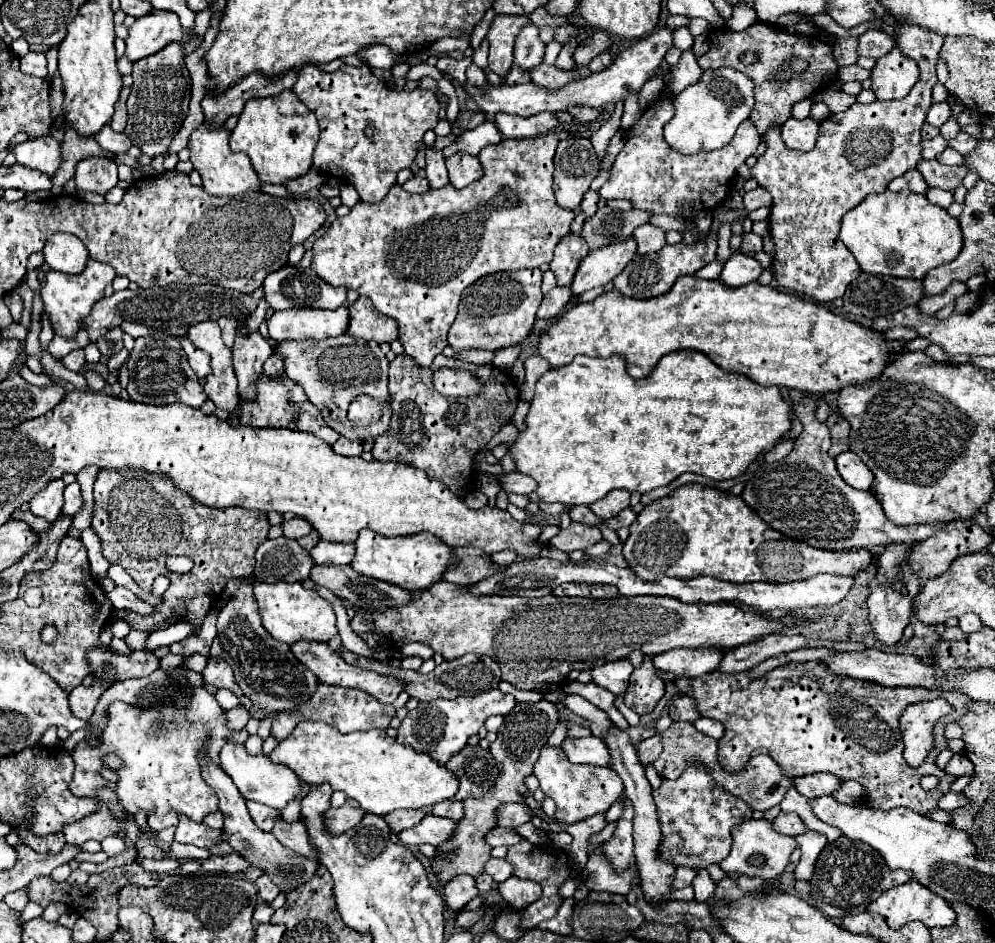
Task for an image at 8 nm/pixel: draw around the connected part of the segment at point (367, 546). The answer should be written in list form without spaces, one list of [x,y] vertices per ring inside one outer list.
[[[362,529],[354,545],[356,553],[350,563],[354,571],[370,579],[388,581],[406,589],[428,589],[442,579],[446,563],[454,563],[454,559],[450,559],[450,549],[430,533],[418,533],[408,537],[382,537],[370,529]]]

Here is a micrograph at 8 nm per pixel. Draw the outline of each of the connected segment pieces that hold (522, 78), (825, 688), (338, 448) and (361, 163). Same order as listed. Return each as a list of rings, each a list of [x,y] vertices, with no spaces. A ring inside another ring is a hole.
[[[512,65],[510,73],[504,77],[504,83],[506,85],[518,85],[518,83],[530,83],[530,75],[526,71],[522,71],[520,67]]]
[[[790,661],[758,679],[752,679],[748,671],[714,671],[696,679],[680,677],[674,683],[680,693],[696,699],[696,709],[702,717],[716,719],[724,725],[724,737],[718,741],[718,763],[724,771],[740,773],[752,751],[766,747],[770,757],[780,763],[790,777],[826,771],[842,781],[854,779],[864,785],[870,807],[884,811],[910,807],[922,815],[938,807],[938,799],[948,793],[954,783],[954,777],[948,777],[934,761],[936,755],[948,747],[948,739],[944,737],[946,725],[956,723],[972,703],[966,695],[926,691],[924,687],[884,687],[874,681],[834,675],[818,661]],[[938,697],[954,703],[954,713],[938,721],[934,749],[926,761],[920,767],[910,767],[902,757],[904,743],[898,719],[908,705]],[[924,775],[936,775],[940,779],[938,787],[924,791],[920,787]]]
[[[338,439],[332,445],[334,453],[344,455],[344,457],[354,457],[354,455],[362,455],[362,441],[348,441],[348,439]]]
[[[306,65],[298,71],[292,91],[320,123],[320,141],[312,155],[312,167],[352,183],[358,189],[360,199],[368,203],[384,199],[386,191],[396,183],[396,173],[412,165],[416,147],[422,141],[422,135],[428,129],[434,129],[440,109],[432,91],[394,91],[366,65],[346,65],[336,73]],[[368,123],[376,127],[372,141],[364,135]]]

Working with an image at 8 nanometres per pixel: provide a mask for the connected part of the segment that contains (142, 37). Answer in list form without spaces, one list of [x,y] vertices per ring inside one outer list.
[[[152,11],[150,15],[136,19],[136,23],[128,29],[126,57],[134,63],[142,57],[160,51],[162,47],[166,47],[166,43],[178,39],[186,43],[184,53],[190,53],[200,45],[198,37],[194,37],[190,31],[180,27],[178,15],[174,15],[172,11]]]

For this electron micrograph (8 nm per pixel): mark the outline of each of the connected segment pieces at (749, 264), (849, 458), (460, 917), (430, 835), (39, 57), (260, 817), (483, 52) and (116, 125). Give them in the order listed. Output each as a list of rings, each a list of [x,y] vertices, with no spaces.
[[[734,253],[724,263],[724,269],[720,273],[720,281],[726,283],[728,287],[742,287],[742,285],[748,285],[750,281],[756,281],[760,277],[760,273],[762,273],[762,267],[754,257]]]
[[[844,451],[836,457],[836,467],[840,477],[854,489],[870,489],[874,475],[868,471],[864,461],[852,451]]]
[[[478,909],[478,911],[460,911],[456,915],[456,927],[472,927],[476,921],[480,921],[484,917],[484,909]]]
[[[426,815],[416,827],[400,831],[398,837],[404,845],[442,845],[446,843],[456,829],[456,821],[448,817],[438,817],[438,815]]]
[[[28,53],[20,59],[20,71],[34,75],[34,77],[46,77],[46,55],[44,53]]]
[[[246,801],[246,805],[248,805],[248,811],[250,811],[252,821],[254,821],[262,831],[272,831],[272,827],[276,825],[280,813],[274,811],[272,807],[266,807],[266,805],[256,803],[256,801]]]
[[[482,41],[482,45],[474,51],[474,55],[472,55],[472,63],[478,65],[480,69],[488,69],[488,43]]]
[[[122,87],[120,99],[116,103],[116,111],[114,111],[112,121],[110,121],[110,127],[114,131],[124,131],[124,127],[126,127],[126,119],[128,119],[126,117],[126,99],[128,99],[128,95],[130,95],[130,87]]]

